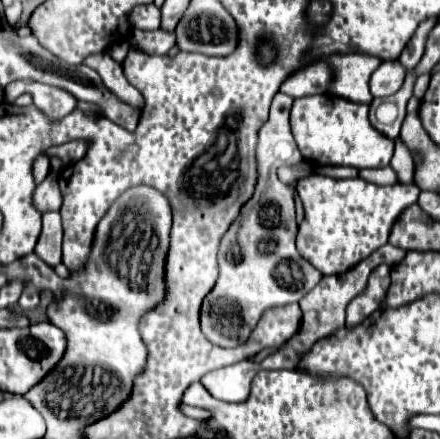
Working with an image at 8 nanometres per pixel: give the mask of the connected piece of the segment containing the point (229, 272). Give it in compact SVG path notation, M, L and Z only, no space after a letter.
M278 92L272 100L270 118L260 128L258 134L258 184L254 196L242 206L240 216L234 220L226 236L222 238L218 264L220 276L212 292L204 298L202 304L202 332L204 336L218 346L238 346L250 338L250 332L256 328L260 316L268 308L288 306L298 302L306 292L310 292L322 274L306 262L296 250L296 188L294 184L284 184L276 176L278 166L300 166L304 162L298 152L296 140L290 128L290 108L294 98Z

